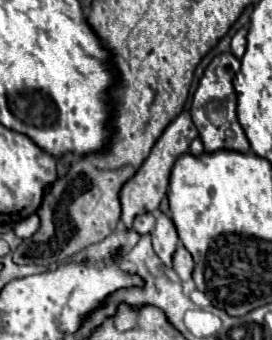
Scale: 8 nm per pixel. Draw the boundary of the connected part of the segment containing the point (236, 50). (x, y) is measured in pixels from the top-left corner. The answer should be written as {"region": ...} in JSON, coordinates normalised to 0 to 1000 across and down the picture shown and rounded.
{"region":[[[897,79],[868,91],[868,103],[853,109],[846,138],[853,138],[853,156],[860,156],[875,174],[897,162],[897,144],[904,144],[904,85],[897,85]]]}

